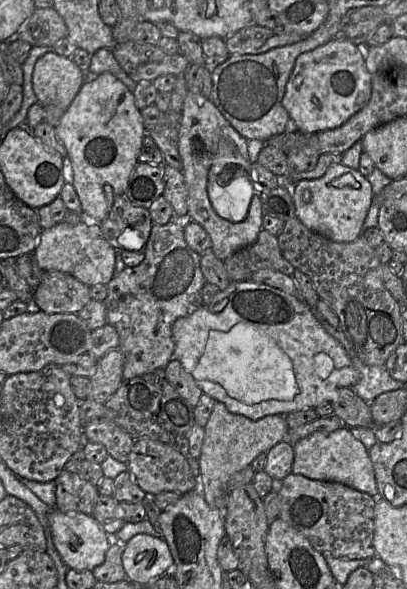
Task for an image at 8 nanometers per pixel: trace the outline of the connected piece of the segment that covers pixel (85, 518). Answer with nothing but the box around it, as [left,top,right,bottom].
[49,508,120,571]

